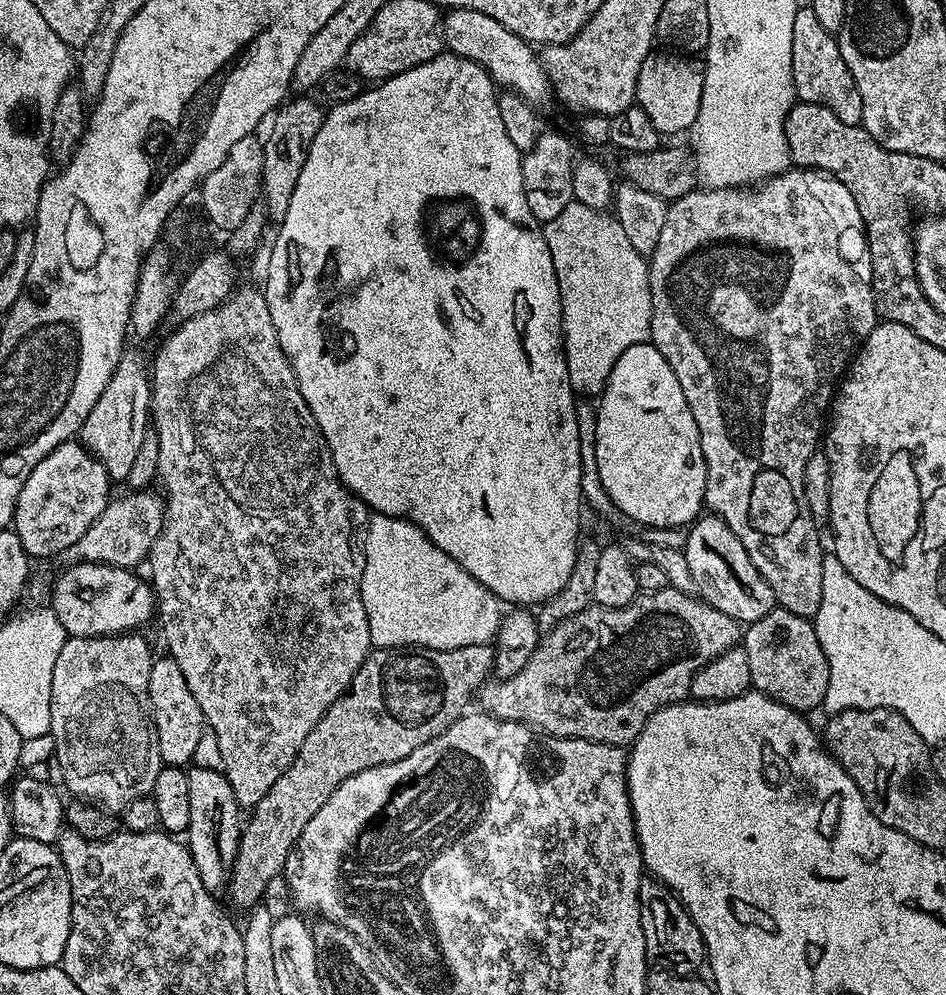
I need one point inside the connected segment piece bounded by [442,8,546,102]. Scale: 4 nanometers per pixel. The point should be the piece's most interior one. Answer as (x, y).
(513, 64)

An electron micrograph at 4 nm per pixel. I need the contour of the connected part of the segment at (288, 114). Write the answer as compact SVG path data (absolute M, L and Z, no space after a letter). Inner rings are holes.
M291 100L275 109L267 125L268 136L263 137L264 157L262 158L260 190L263 206L268 211L269 221L272 222L279 222L286 218L286 210L290 207L290 197L294 195L294 186L298 186L298 174L302 174L302 166L306 162L310 142L314 142L314 134L318 134L324 121L325 109L319 108L314 101Z

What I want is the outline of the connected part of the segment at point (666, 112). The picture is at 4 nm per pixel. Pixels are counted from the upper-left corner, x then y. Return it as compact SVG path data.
M653 50L642 62L642 70L638 70L636 104L642 110L646 110L654 130L662 134L687 133L692 127L694 118L698 118L698 106L702 102L704 70L699 63L695 64L692 60L695 59L685 58L680 54L669 54L664 50Z

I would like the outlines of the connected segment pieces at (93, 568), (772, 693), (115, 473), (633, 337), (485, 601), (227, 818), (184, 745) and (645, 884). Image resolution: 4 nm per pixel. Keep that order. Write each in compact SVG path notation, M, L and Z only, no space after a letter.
M76 562L56 580L50 607L62 622L68 636L114 636L128 634L153 619L154 593L132 570L111 568L108 564Z
M777 606L766 618L758 618L758 622L743 629L742 646L750 661L750 678L755 691L801 714L823 705L826 686L830 686L830 666L818 642L816 625L809 617Z
M132 350L120 357L116 373L110 378L106 390L94 402L94 410L86 414L86 422L78 433L79 443L83 444L93 456L106 466L108 478L113 482L127 481L130 466L142 446L142 438L150 428L150 409L152 406L152 386L146 360Z
M568 204L566 210L558 214L558 218L543 225L542 231L546 246L550 250L550 258L554 258L554 274L558 274L562 306L560 327L572 390L581 397L595 397L598 382L607 380L614 362L618 362L618 358L622 358L622 354L626 354L630 346L649 343L652 334L652 299L648 260L645 253L630 246L630 238L622 234L622 226L615 215L607 211L599 212L585 204Z
M369 515L368 527L362 533L362 551L364 554L364 573L360 583L360 593L362 594L362 602L366 606L366 618L370 622L370 638L375 647L407 648L415 646L433 648L434 650L458 650L462 646L492 644L495 641L496 633L500 630L502 601L490 590L486 590L486 586L482 586L482 582L478 582L470 574L466 574L466 570L462 570L462 566L458 566L458 562L454 562L454 558L450 558L450 554L442 554L442 550L438 550L438 546L434 546L434 542L430 542L430 538L417 524L412 524L409 520L400 520L396 516Z
M219 768L187 769L186 783L190 789L190 822L186 833L186 847L198 866L198 874L213 894L219 893L227 885L232 864L236 861L240 833L242 831L242 809L234 798L234 790Z
M164 654L162 658L153 659L150 666L150 686L148 687L148 704L152 708L152 727L156 734L156 745L161 761L174 768L184 768L194 761L194 750L198 750L198 742L206 730L202 706L194 694L190 694L190 686L186 686L186 678L182 670L178 670L178 662Z
M655 878L641 879L640 917L642 934L646 938L646 950L655 963L656 960L660 963L657 965L663 971L673 972L676 976L696 976L699 968L705 967L706 949L702 934L682 901L662 881Z

